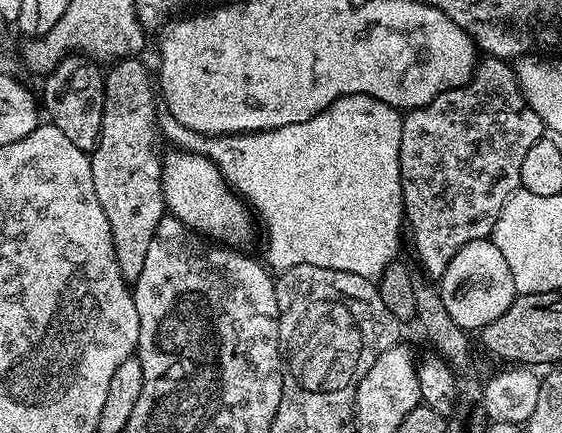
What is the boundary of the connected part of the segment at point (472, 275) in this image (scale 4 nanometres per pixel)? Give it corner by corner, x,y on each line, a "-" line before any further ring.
478,241
465,243
465,247
453,255
449,267
445,267
445,275
437,281
441,303
445,303
453,323
468,331
482,331
486,325
493,323
493,319
505,315
517,296
509,267
502,263
487,265
485,246

